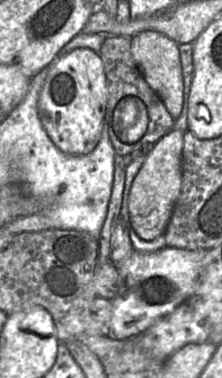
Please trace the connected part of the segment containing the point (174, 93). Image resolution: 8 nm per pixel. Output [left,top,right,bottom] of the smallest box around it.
[131,30,183,119]

